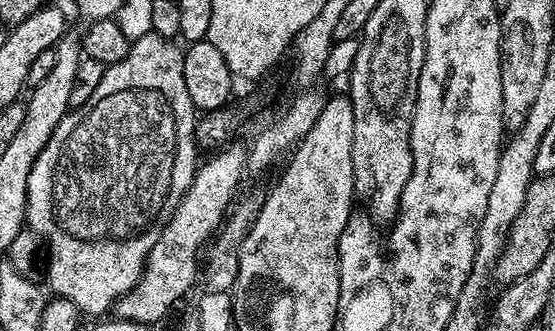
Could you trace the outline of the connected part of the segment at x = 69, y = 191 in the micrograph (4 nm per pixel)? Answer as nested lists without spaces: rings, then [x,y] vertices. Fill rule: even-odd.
[[[147,33],[138,40],[131,42],[128,47],[126,59],[107,66],[102,75],[102,83],[94,87],[94,95],[85,105],[79,106],[75,111],[70,111],[54,127],[46,147],[32,164],[32,170],[28,176],[28,207],[26,210],[27,228],[33,229],[43,237],[48,246],[46,253],[52,258],[48,261],[48,285],[57,297],[70,299],[80,308],[81,314],[104,313],[115,306],[116,301],[122,295],[126,295],[139,283],[140,277],[144,274],[144,262],[148,252],[158,243],[158,235],[162,235],[164,225],[171,219],[172,213],[178,207],[178,203],[186,195],[190,187],[192,177],[198,168],[196,153],[198,146],[195,137],[195,127],[198,120],[198,111],[190,103],[190,94],[186,91],[186,75],[182,75],[182,63],[184,54],[181,46],[176,46],[175,40],[167,37],[159,37],[157,33]]]

